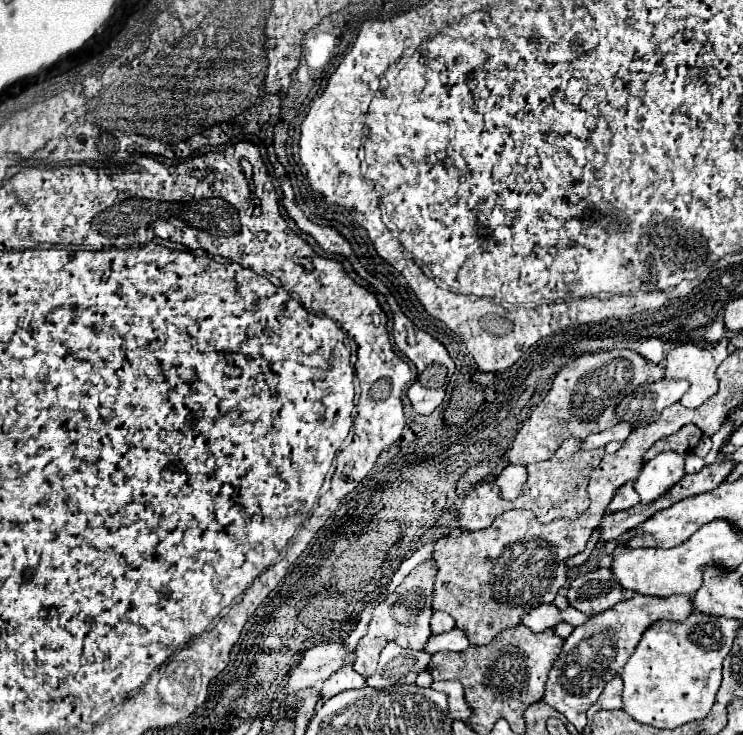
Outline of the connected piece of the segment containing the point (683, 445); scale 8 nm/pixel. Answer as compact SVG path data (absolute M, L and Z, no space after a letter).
M685 424L685 426L683 426L681 430L677 430L675 434L665 436L663 440L657 440L657 442L647 450L647 454L643 456L643 460L647 462L647 460L651 460L651 458L655 458L657 454L667 452L667 450L685 456L685 454L689 454L689 452L699 444L701 436L703 436L703 432L701 432L695 424Z

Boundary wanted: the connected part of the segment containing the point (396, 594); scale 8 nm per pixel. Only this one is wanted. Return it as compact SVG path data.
M434 561L421 562L409 572L409 576L401 584L389 586L389 592L375 606L375 610L371 614L371 620L369 620L369 632L359 640L357 650L355 650L357 662L354 663L354 669L364 678L368 678L375 673L379 652L383 650L383 646L387 642L393 640L399 646L411 648L411 650L421 650L425 646L425 642L431 636L431 630L429 630L431 584L435 582L436 574L437 568Z

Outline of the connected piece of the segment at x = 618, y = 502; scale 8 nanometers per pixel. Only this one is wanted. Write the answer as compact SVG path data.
M633 482L623 484L623 488L619 488L619 492L613 496L611 504L609 504L609 512L619 512L619 510L627 510L639 504L639 494L633 488Z

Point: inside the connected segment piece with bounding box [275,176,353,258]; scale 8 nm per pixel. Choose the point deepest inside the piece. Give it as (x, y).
(330, 240)

